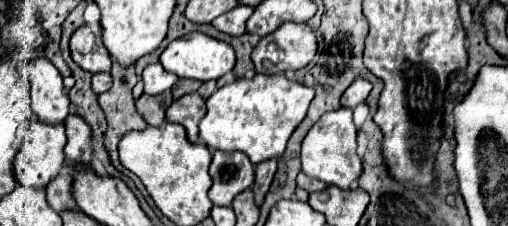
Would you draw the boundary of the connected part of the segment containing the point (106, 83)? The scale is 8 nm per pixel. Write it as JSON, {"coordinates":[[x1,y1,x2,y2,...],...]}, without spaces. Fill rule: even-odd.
{"coordinates":[[97,73,97,75,93,75,91,83,93,83,93,91,95,91,97,95,101,95,101,93,105,93,105,91,111,89,113,79,111,79,109,73]]}

